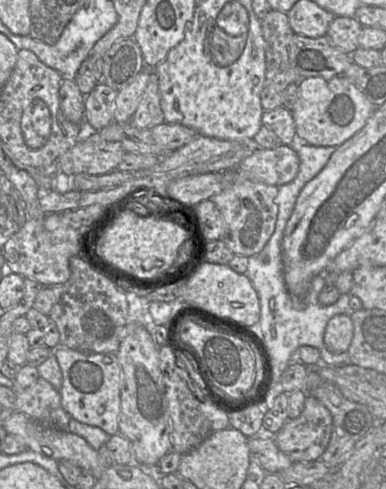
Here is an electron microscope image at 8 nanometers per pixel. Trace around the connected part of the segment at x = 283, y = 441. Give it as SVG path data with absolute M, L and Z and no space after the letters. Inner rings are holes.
M307 394L300 415L288 419L274 435L274 441L293 463L318 460L330 442L332 426L329 410Z

